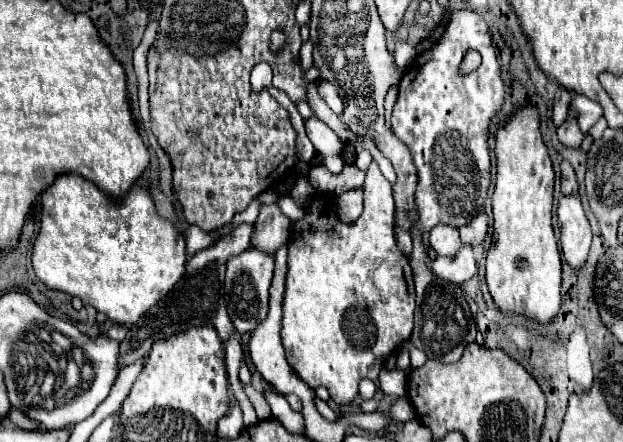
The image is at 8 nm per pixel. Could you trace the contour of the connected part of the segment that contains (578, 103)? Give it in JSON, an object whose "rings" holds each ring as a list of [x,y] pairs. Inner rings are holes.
{"rings":[[[574,95],[572,105],[570,105],[570,115],[578,117],[580,129],[586,135],[590,131],[590,127],[604,115],[604,109],[600,103],[596,103],[584,95]]]}

